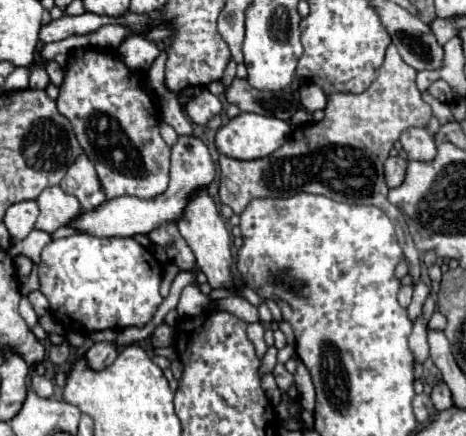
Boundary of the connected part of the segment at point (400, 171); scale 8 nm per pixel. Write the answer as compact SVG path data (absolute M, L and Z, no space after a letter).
M388 157L384 163L384 175L386 175L386 185L388 187L398 187L404 177L406 177L406 165L408 161L402 157Z

